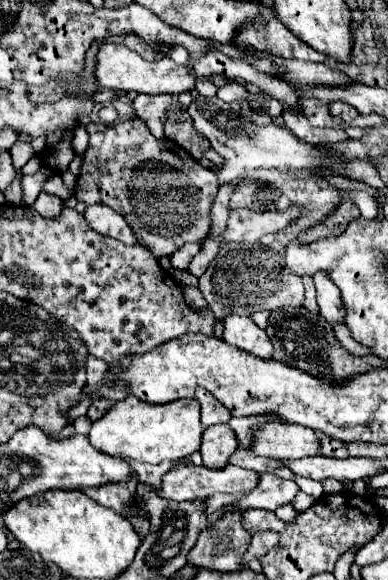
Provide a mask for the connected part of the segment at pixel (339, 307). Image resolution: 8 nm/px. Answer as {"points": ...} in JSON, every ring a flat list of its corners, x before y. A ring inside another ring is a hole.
{"points":[[318,272,314,276,314,286,318,290,318,308,320,316,332,324,344,324,344,302,340,298,340,290,332,284,332,280]]}

